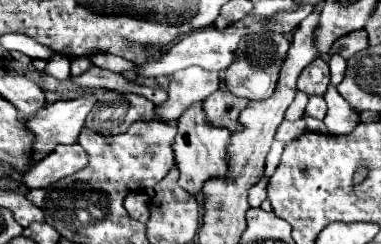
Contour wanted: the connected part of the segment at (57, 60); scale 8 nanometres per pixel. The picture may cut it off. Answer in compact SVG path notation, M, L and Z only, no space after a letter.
M53 53L53 55L49 57L49 61L47 61L45 73L49 73L51 77L55 77L55 79L59 79L59 81L69 79L69 57L67 57L67 55Z

